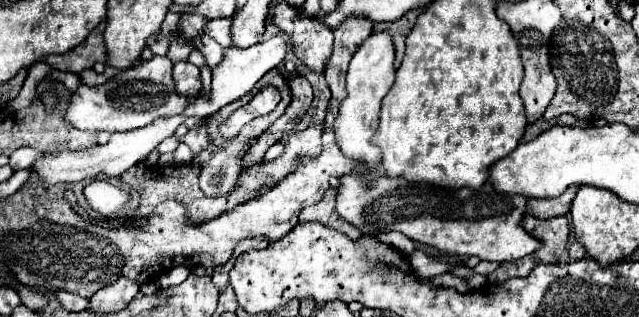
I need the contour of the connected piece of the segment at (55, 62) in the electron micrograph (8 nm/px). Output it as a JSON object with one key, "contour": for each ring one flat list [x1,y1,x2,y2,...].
{"contour":[[102,21,84,43,68,51,66,55,48,55,46,63,50,63,58,71,70,71,70,73,82,73,84,69,92,69,94,63,106,63,108,53,104,47,104,27]]}

